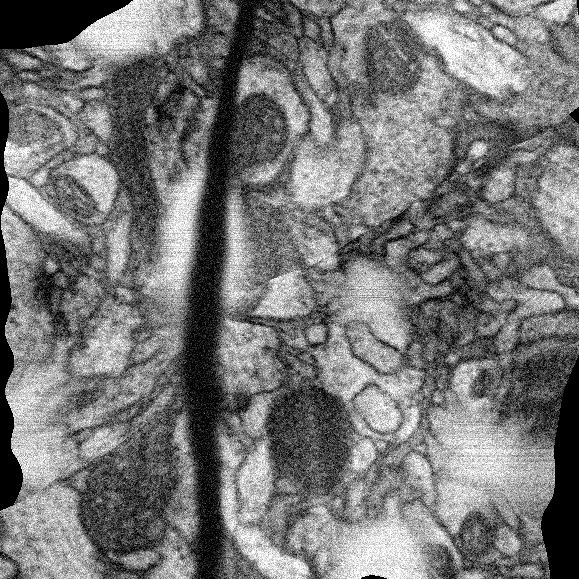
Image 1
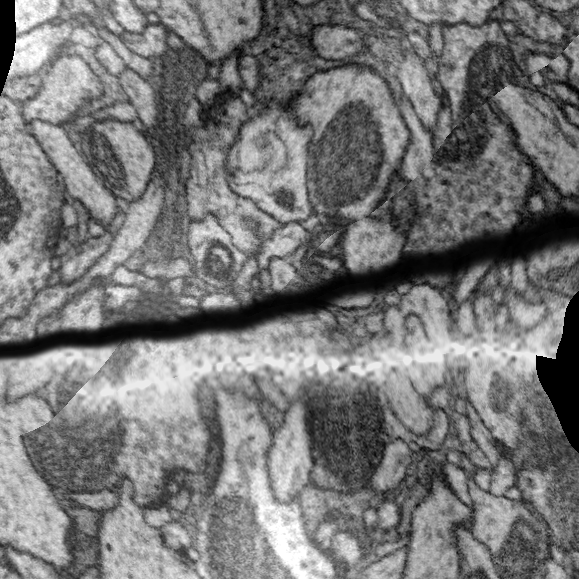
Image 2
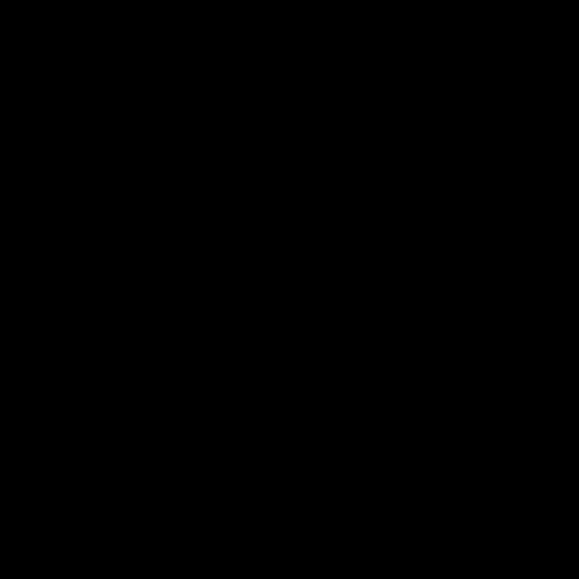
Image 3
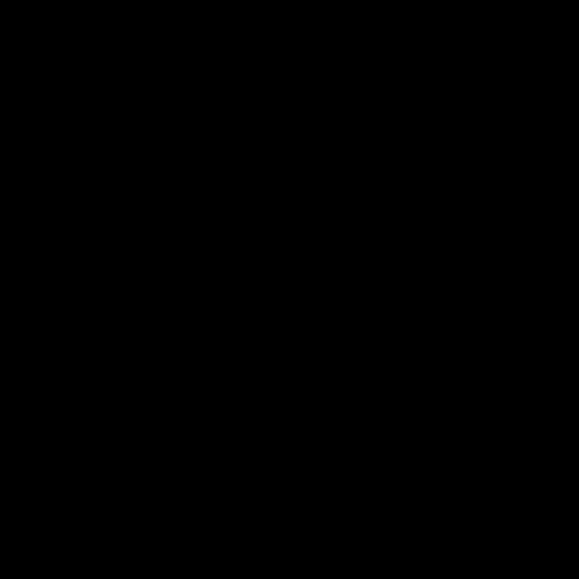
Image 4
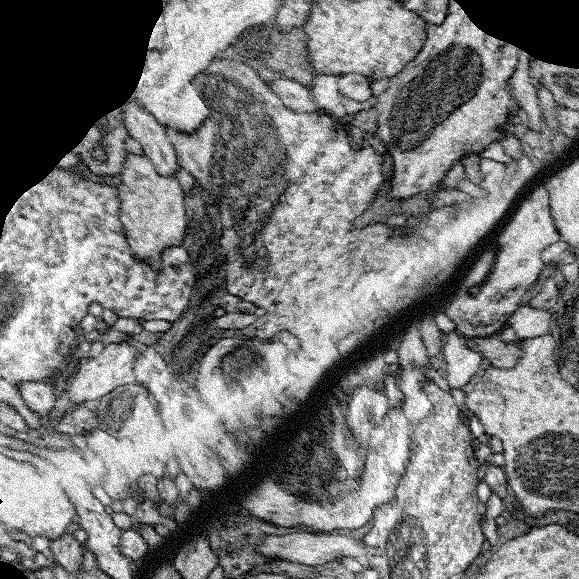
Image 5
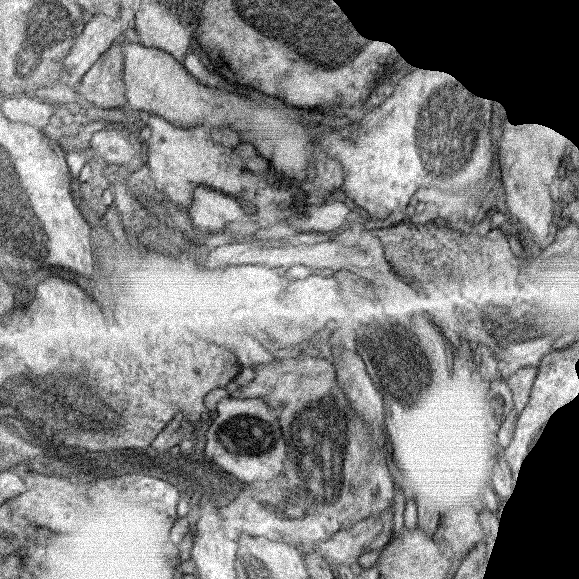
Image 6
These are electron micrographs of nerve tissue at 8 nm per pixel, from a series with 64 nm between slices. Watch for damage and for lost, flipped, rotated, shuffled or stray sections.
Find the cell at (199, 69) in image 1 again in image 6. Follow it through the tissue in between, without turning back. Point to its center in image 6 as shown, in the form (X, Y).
(427, 510)

